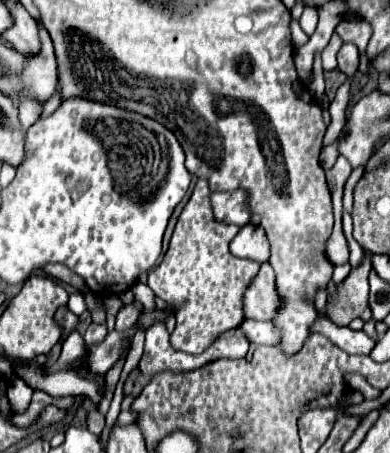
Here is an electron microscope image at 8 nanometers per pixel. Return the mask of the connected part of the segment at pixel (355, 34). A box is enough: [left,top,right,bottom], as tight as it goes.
[335,19,372,54]

